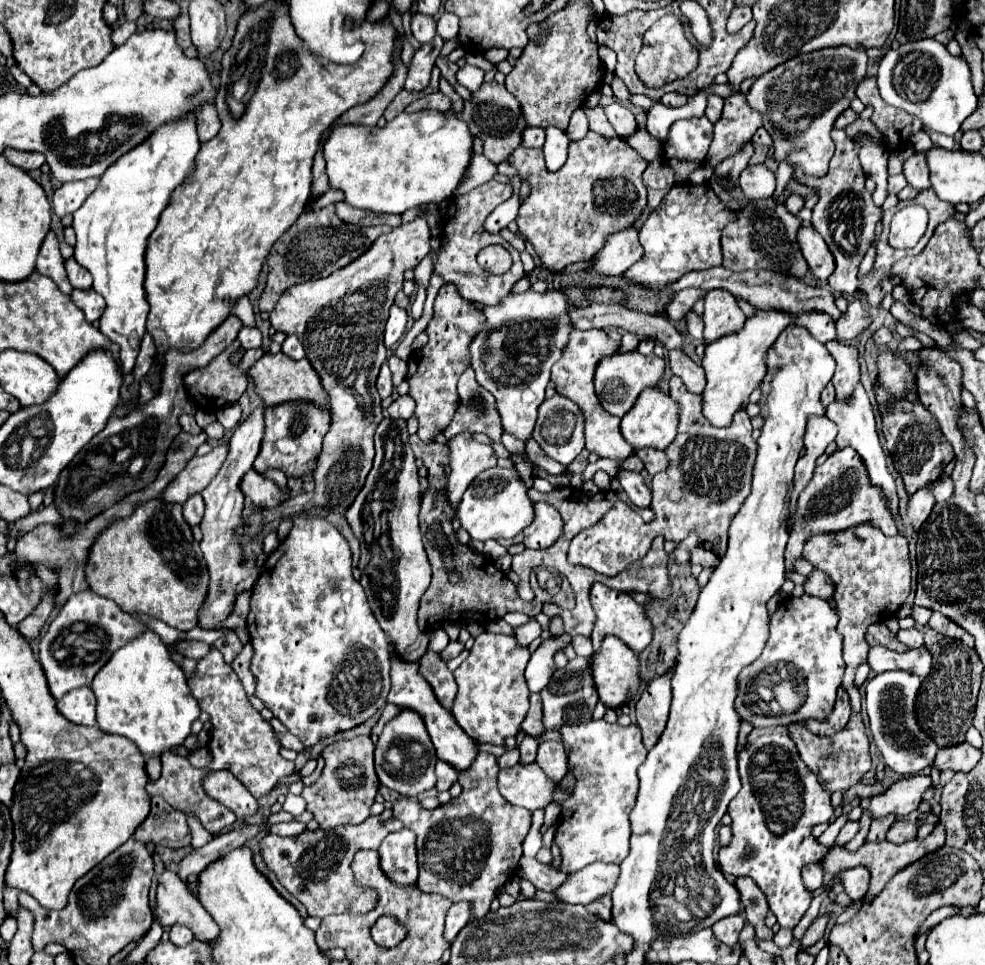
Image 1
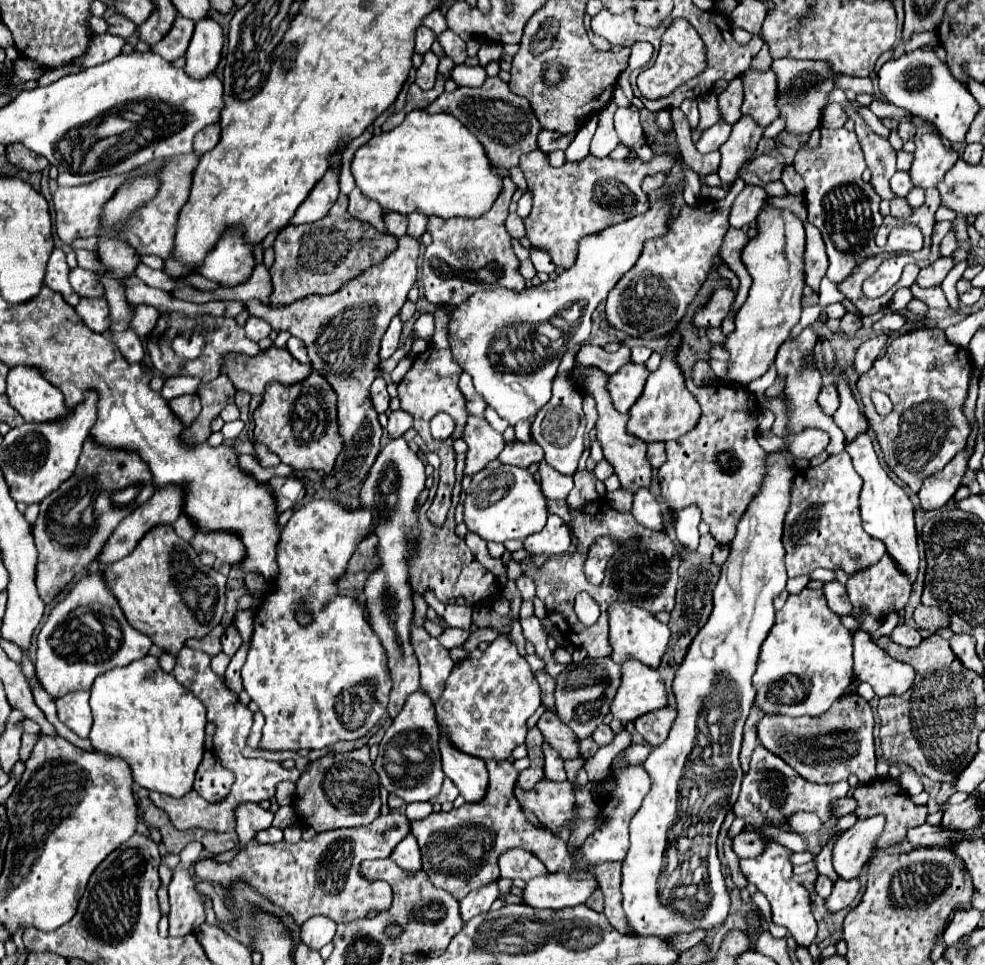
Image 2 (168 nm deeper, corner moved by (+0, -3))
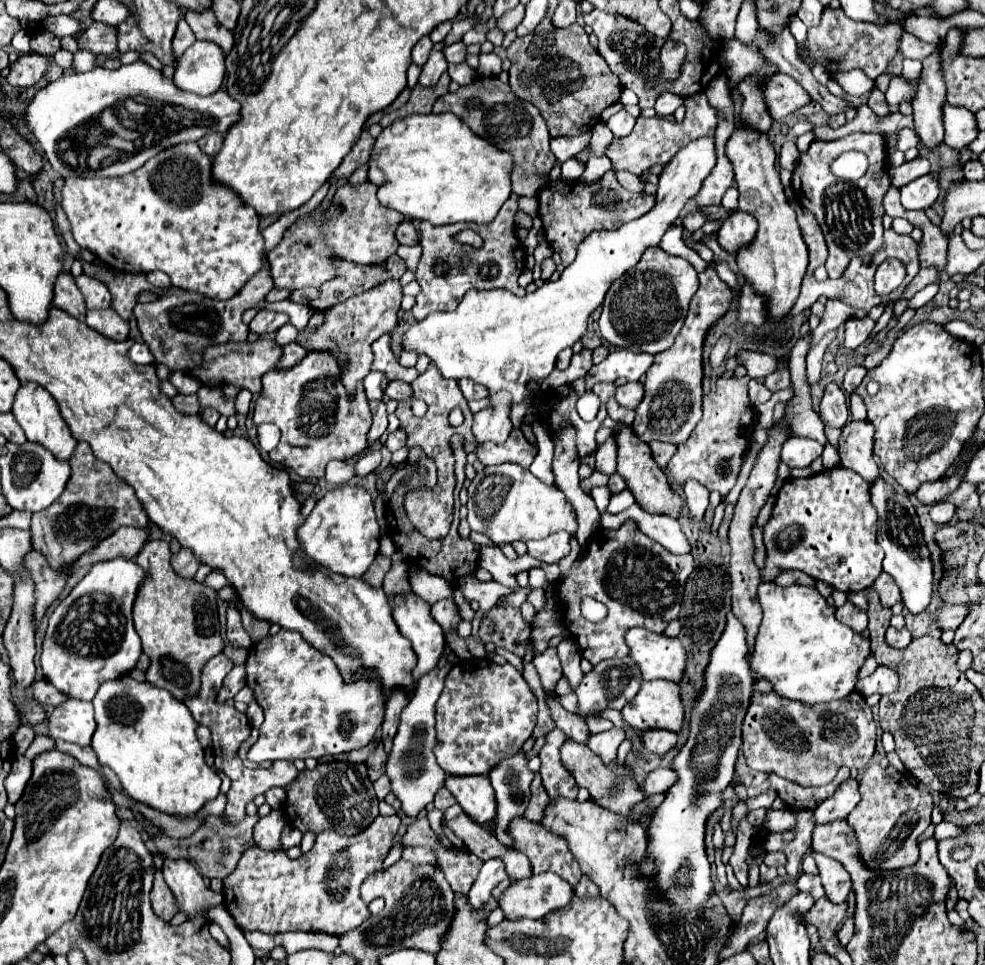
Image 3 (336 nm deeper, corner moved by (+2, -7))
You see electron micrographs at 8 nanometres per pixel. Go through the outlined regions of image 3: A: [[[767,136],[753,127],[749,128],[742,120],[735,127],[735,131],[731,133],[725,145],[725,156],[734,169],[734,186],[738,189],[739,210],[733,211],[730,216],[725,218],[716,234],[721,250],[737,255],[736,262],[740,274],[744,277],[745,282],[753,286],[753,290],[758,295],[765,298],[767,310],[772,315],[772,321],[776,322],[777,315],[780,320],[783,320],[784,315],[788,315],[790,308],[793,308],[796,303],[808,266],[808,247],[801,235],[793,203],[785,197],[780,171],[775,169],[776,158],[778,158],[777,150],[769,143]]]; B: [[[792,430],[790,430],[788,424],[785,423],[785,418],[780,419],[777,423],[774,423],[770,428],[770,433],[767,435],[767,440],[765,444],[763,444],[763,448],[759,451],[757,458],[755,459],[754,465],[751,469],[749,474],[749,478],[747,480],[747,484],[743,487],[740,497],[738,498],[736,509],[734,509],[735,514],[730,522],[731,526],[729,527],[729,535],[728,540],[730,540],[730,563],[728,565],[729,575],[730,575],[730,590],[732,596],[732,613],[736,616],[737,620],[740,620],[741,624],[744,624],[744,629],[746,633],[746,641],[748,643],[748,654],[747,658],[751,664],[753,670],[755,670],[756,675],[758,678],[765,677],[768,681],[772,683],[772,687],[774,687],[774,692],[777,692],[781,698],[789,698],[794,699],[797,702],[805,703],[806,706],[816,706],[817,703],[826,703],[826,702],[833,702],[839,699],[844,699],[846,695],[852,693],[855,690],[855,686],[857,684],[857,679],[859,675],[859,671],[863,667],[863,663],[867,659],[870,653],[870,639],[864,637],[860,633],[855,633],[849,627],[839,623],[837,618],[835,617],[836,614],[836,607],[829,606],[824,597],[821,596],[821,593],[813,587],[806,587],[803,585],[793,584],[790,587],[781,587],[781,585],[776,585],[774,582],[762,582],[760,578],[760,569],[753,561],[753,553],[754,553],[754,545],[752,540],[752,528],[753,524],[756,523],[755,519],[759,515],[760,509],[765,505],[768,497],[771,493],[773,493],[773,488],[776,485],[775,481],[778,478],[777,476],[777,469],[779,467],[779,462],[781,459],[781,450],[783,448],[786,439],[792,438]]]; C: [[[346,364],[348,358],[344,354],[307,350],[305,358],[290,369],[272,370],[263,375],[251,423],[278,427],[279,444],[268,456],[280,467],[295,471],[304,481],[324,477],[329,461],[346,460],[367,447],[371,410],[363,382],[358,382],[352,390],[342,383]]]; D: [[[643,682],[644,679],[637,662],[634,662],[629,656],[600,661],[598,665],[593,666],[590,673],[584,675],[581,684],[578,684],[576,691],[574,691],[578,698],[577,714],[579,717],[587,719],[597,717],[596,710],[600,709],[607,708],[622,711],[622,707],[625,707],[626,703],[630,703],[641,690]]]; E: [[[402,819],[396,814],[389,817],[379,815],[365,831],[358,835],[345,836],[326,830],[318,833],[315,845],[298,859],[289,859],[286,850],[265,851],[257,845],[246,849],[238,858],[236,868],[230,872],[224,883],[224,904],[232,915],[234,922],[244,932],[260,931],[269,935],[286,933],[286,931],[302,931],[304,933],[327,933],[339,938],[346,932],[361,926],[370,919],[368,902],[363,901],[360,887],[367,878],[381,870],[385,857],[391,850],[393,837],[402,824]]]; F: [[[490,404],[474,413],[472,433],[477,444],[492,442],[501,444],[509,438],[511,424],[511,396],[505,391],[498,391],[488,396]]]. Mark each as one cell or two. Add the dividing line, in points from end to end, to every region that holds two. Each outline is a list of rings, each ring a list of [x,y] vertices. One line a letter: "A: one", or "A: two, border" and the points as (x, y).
A: two, border (739, 210), (748, 212), (756, 220), (757, 230), (751, 243), (743, 247), (737, 255)
B: two, border (761, 581), (756, 588), (757, 601), (761, 607), (761, 621), (749, 661)
C: one
D: one
E: one
F: one

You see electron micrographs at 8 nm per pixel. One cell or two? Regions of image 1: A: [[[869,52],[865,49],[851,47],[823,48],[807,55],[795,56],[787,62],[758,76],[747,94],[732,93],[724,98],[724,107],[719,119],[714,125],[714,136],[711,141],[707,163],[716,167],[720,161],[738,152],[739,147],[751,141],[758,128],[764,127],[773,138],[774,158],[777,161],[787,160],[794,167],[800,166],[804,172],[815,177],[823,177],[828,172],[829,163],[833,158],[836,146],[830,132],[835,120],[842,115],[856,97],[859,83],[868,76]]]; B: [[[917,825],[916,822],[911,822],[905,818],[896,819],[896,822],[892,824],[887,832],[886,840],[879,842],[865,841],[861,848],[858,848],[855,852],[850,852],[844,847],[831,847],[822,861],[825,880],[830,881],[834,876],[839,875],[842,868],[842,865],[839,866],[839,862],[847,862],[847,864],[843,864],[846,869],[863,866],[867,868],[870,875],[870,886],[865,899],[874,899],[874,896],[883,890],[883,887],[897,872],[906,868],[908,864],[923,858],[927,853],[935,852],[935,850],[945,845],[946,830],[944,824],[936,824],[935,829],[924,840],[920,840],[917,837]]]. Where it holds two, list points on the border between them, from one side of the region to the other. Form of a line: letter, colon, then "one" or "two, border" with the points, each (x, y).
A: two, border (746, 94), (746, 101), (761, 116), (763, 126)
B: two, border (916, 837), (902, 843), (886, 840)

